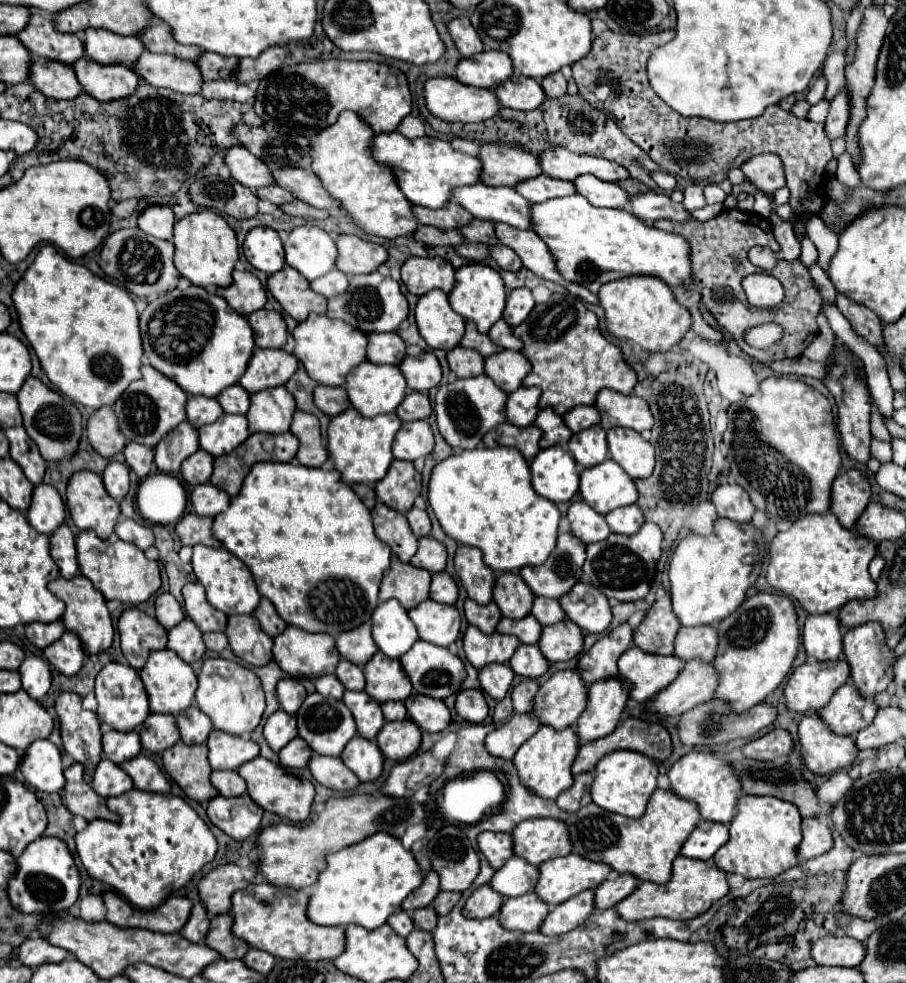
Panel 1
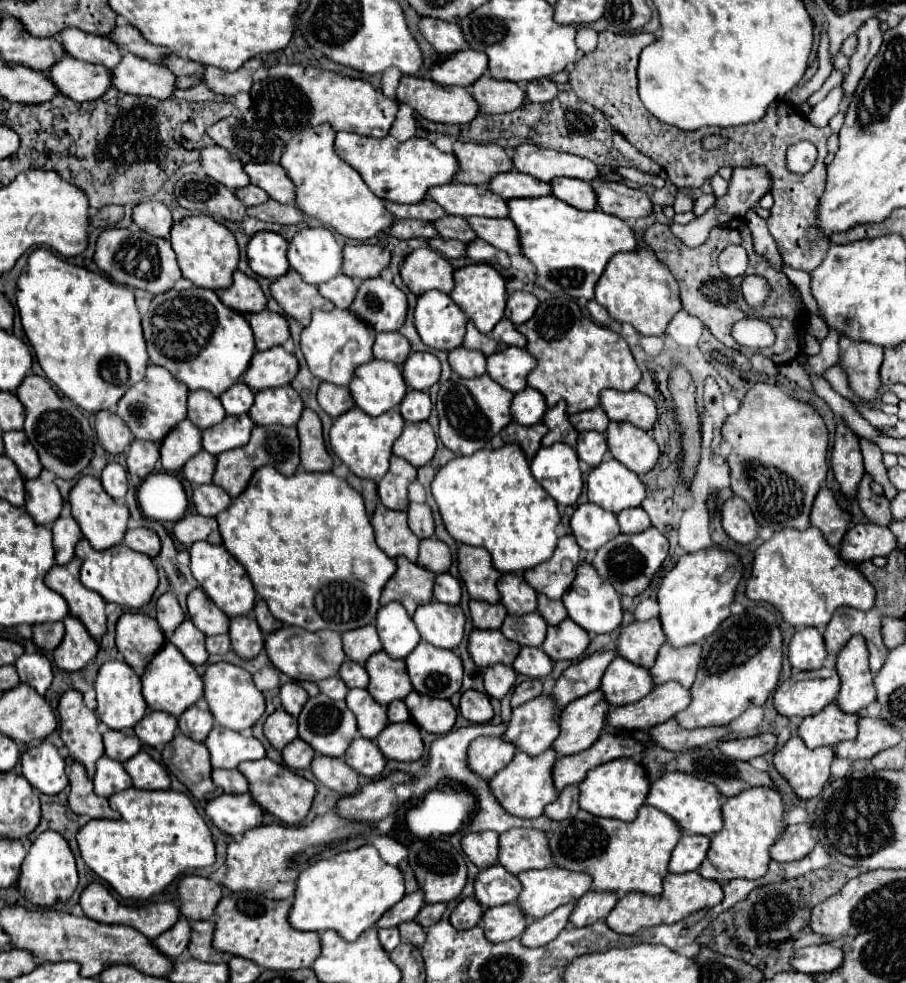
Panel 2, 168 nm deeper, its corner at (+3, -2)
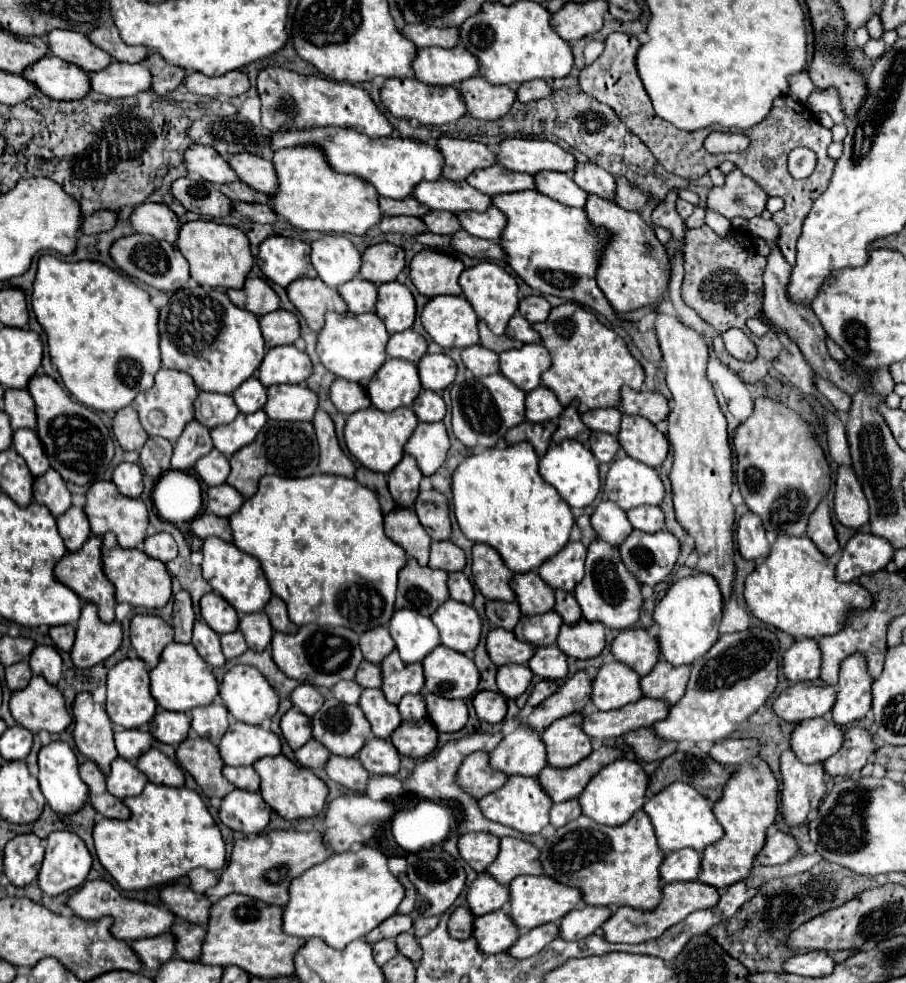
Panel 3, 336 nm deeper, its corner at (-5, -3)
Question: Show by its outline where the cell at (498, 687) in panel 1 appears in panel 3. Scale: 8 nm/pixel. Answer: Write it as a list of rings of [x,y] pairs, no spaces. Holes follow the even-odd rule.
[[[506,664],[498,668],[498,688],[506,698],[518,698],[524,694],[532,682],[532,670],[522,664]]]

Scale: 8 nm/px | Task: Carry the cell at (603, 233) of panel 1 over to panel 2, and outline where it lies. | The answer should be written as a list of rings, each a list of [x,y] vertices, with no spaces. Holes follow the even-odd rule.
[[[548,195],[536,199],[510,199],[510,219],[520,231],[522,253],[538,271],[536,283],[552,293],[594,299],[594,287],[602,277],[608,261],[616,253],[634,253],[640,247],[634,229],[604,211],[580,211],[566,201]]]

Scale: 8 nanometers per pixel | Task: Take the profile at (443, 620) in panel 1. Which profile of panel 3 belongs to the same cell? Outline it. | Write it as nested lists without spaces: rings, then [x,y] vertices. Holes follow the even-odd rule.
[[[448,600],[430,618],[440,632],[440,640],[444,646],[462,654],[478,646],[482,634],[482,620],[474,606]]]

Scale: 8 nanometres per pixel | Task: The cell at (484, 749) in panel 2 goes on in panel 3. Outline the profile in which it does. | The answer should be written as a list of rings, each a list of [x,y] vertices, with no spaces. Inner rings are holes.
[[[474,752],[460,764],[456,780],[466,794],[480,800],[482,796],[498,790],[506,782],[506,776],[490,768],[486,752]]]

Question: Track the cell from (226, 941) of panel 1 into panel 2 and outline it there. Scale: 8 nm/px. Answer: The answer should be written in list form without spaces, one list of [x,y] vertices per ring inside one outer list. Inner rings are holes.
[[[194,921],[192,923],[192,939],[188,943],[188,951],[194,959],[206,961],[206,963],[228,963],[232,955],[226,955],[224,951],[214,951],[212,947],[214,937],[214,923],[212,921]]]

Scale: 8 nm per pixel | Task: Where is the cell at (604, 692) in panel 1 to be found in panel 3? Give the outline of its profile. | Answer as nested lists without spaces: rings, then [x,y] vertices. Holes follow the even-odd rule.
[[[570,714],[542,732],[548,766],[568,768],[584,760],[592,752],[590,736],[582,732],[582,714]]]

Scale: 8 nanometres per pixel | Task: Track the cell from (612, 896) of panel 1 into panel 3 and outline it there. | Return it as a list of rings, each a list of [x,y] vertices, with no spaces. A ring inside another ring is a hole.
[[[582,906],[574,912],[568,912],[560,922],[560,938],[562,940],[582,940],[590,934],[594,934],[606,920],[610,918],[610,908],[594,908],[594,906]]]

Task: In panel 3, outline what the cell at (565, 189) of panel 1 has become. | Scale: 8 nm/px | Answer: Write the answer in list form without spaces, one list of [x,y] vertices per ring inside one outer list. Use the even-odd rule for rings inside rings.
[[[498,164],[494,168],[482,168],[474,172],[474,176],[466,178],[466,182],[486,196],[518,190],[534,190],[534,178],[530,174],[510,172],[508,168],[502,168]]]

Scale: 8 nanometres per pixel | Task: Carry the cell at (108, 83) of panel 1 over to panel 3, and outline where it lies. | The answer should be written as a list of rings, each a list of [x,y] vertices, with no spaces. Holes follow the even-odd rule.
[[[54,56],[40,58],[36,64],[28,66],[22,76],[52,100],[80,100],[90,92],[88,74]]]

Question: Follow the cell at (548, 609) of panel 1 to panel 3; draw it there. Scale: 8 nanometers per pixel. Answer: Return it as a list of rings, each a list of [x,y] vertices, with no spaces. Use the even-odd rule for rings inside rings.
[[[556,590],[556,606],[554,606],[554,610],[564,618],[564,624],[574,624],[574,622],[578,622],[582,618],[582,608],[576,602],[572,592]]]

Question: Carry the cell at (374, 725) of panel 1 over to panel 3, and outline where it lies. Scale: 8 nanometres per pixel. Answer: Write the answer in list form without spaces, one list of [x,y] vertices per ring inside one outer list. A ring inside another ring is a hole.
[[[364,690],[360,696],[360,708],[372,724],[372,734],[378,738],[390,738],[402,722],[398,706],[390,704],[382,690]]]

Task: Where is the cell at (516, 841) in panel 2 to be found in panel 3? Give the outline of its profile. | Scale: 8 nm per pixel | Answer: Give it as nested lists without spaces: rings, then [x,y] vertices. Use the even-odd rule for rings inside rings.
[[[502,838],[500,840],[500,854],[498,858],[486,868],[490,876],[494,876],[500,884],[508,886],[510,880],[516,876],[542,874],[542,864],[538,860],[538,848],[530,842],[516,840],[516,838]]]

